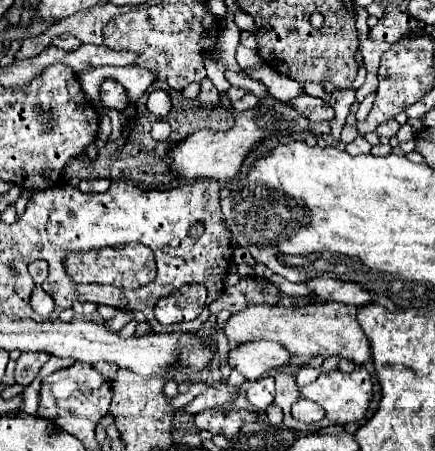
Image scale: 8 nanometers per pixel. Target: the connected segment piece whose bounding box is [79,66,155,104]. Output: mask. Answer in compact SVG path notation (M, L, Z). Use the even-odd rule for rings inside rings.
M125 66L125 68L93 68L79 74L79 82L87 84L87 80L103 80L103 78L115 78L121 82L121 86L127 90L129 104L135 104L147 88L153 84L155 74L137 66Z

